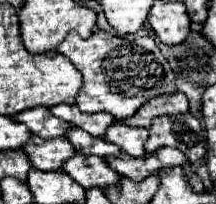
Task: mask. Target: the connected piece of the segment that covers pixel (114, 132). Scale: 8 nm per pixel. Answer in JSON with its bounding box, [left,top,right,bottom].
[104,122,148,156]

